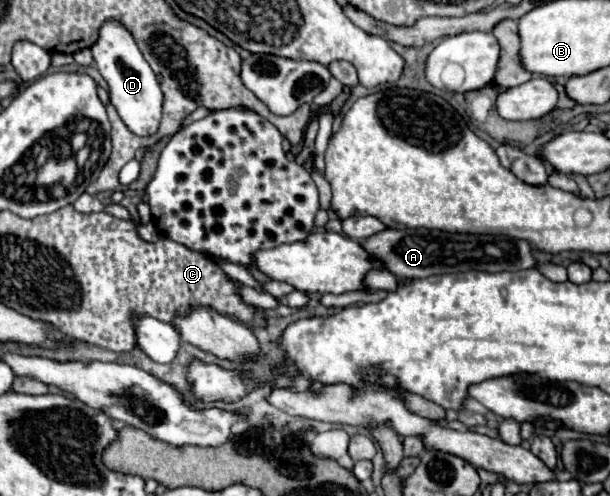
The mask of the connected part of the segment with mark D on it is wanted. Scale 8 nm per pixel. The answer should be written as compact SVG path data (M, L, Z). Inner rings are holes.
M106 20L102 28L98 30L98 40L92 44L92 56L94 62L108 82L110 90L110 102L116 106L122 122L128 126L130 132L136 136L150 136L158 132L160 118L162 118L162 90L158 86L158 80L144 60L140 48L134 42L134 36L122 26L120 20Z

